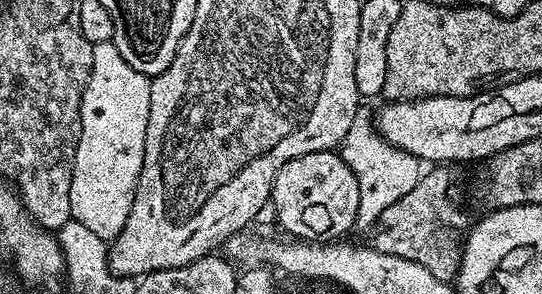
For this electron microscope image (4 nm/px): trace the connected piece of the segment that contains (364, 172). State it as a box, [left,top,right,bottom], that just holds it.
[338,109,422,228]

